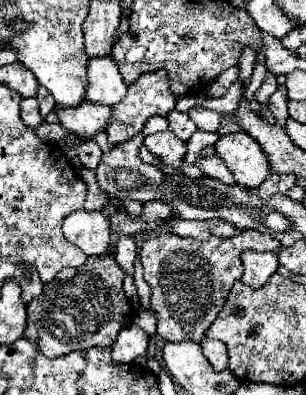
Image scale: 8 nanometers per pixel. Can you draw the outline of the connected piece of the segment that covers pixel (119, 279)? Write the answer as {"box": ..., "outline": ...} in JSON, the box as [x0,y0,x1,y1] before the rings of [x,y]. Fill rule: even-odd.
{"box":[25,255,133,358],"outline":[[[109,255],[89,256],[83,266],[57,272],[55,280],[47,282],[43,292],[27,304],[25,338],[33,340],[47,358],[93,346],[111,346],[119,330],[133,322],[133,310],[123,292],[123,278],[123,270]]]}

